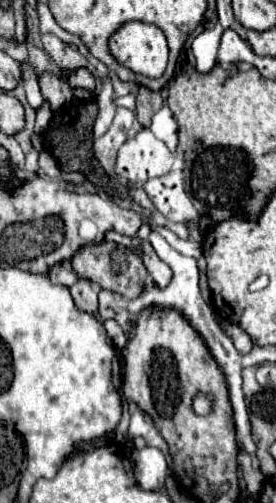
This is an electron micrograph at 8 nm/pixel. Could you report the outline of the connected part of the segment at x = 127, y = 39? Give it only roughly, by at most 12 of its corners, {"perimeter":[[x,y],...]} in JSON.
{"perimeter":[[125,23],[109,41],[121,65],[147,77],[167,67],[161,29]]}

